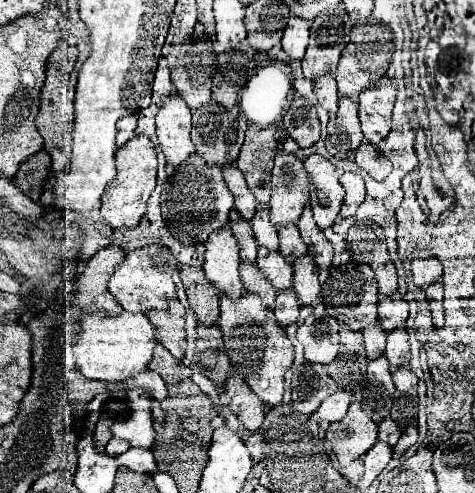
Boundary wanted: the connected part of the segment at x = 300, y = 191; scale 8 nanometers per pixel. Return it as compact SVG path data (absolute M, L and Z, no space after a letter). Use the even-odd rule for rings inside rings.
M277 155L275 165L271 171L271 199L269 199L269 211L271 211L271 221L275 227L279 225L289 225L297 223L301 217L301 209L309 201L309 175L303 169L303 161L297 159L295 155Z

